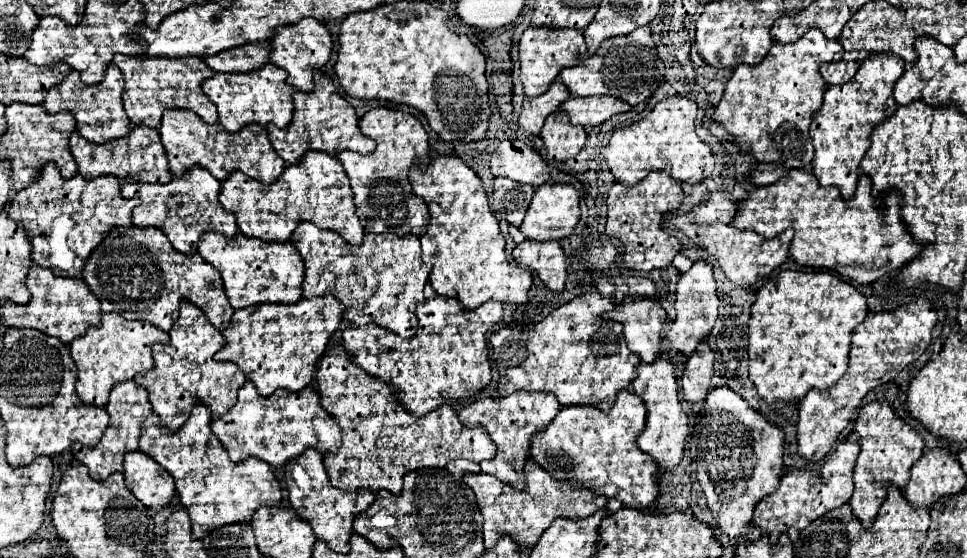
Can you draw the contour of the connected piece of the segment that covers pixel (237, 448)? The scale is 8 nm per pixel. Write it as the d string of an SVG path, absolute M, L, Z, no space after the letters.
M246 381L244 389L240 389L232 413L226 413L212 423L212 433L222 441L232 463L242 463L248 457L260 457L270 467L282 467L310 447L324 455L338 453L342 445L338 423L322 409L318 393L312 387L306 387L300 393L278 389L272 397L260 397L250 381Z

